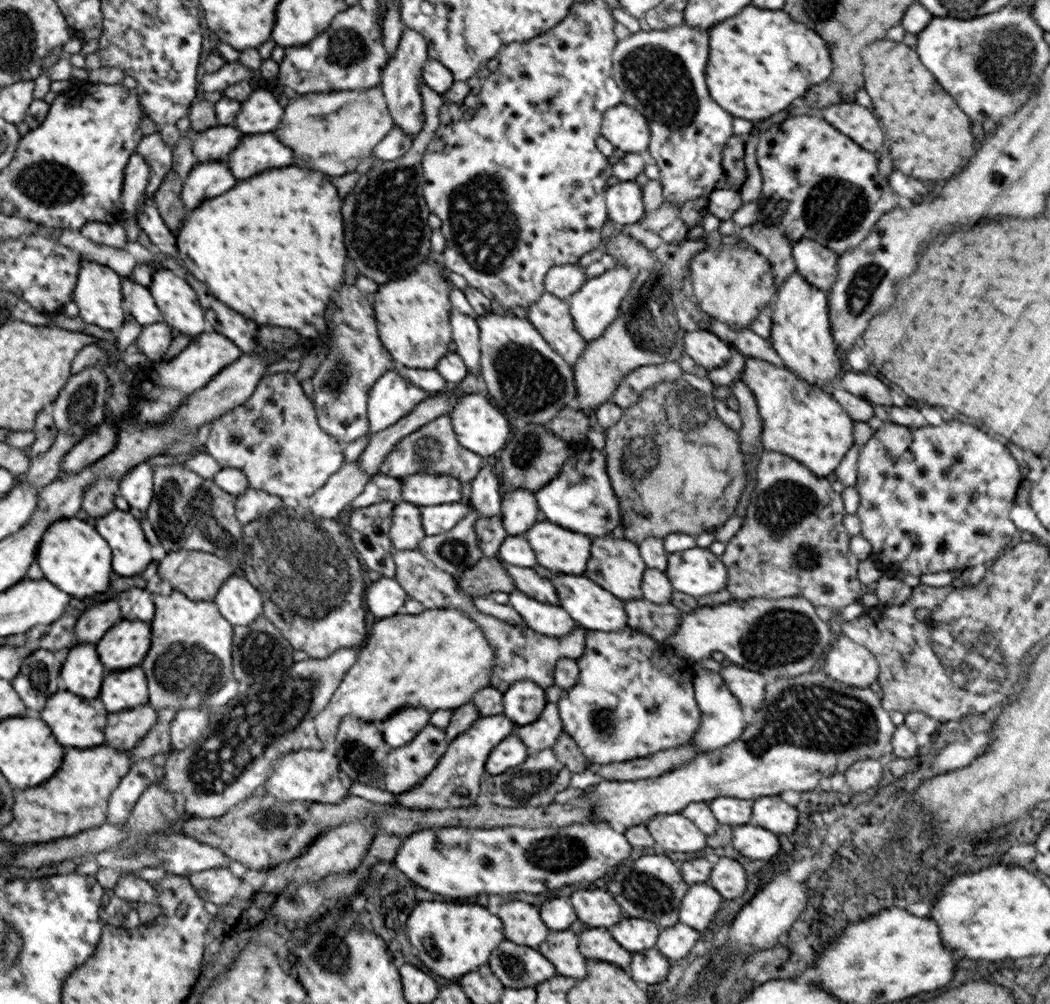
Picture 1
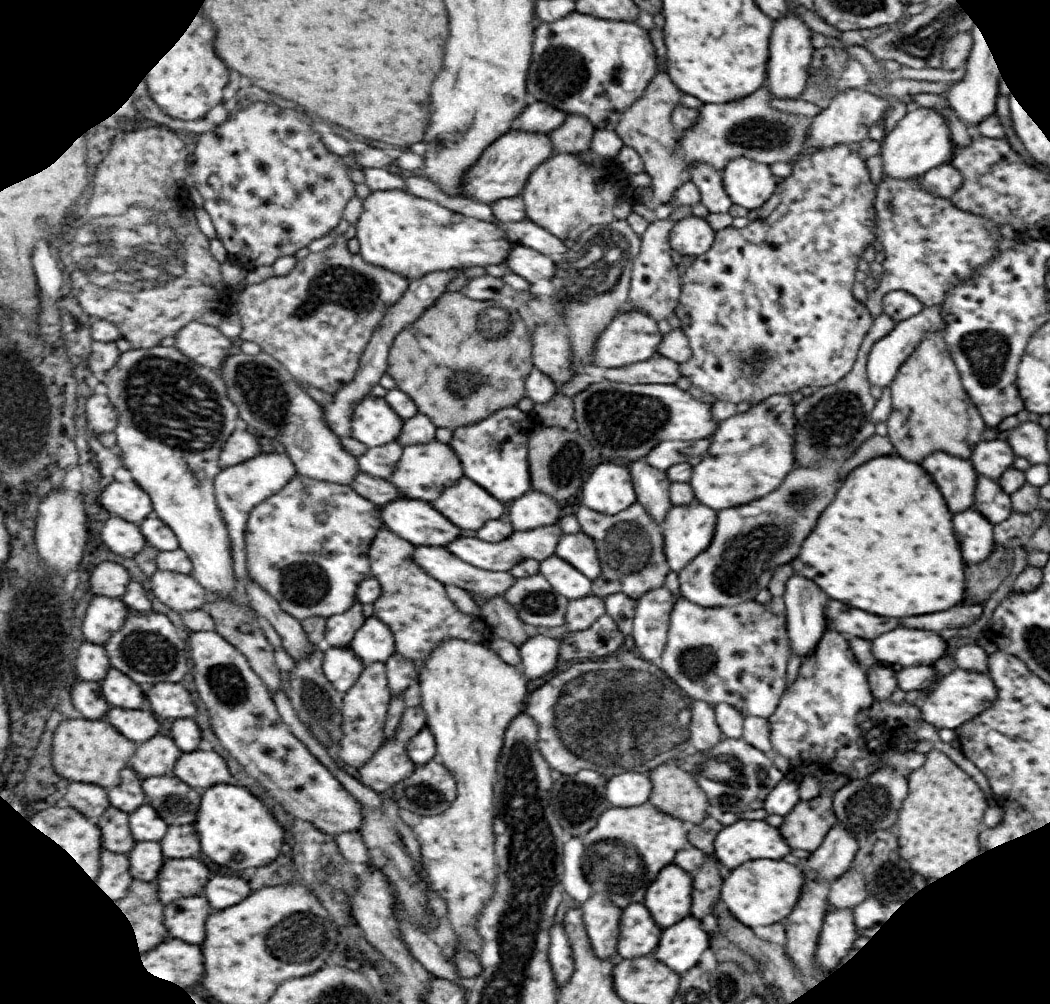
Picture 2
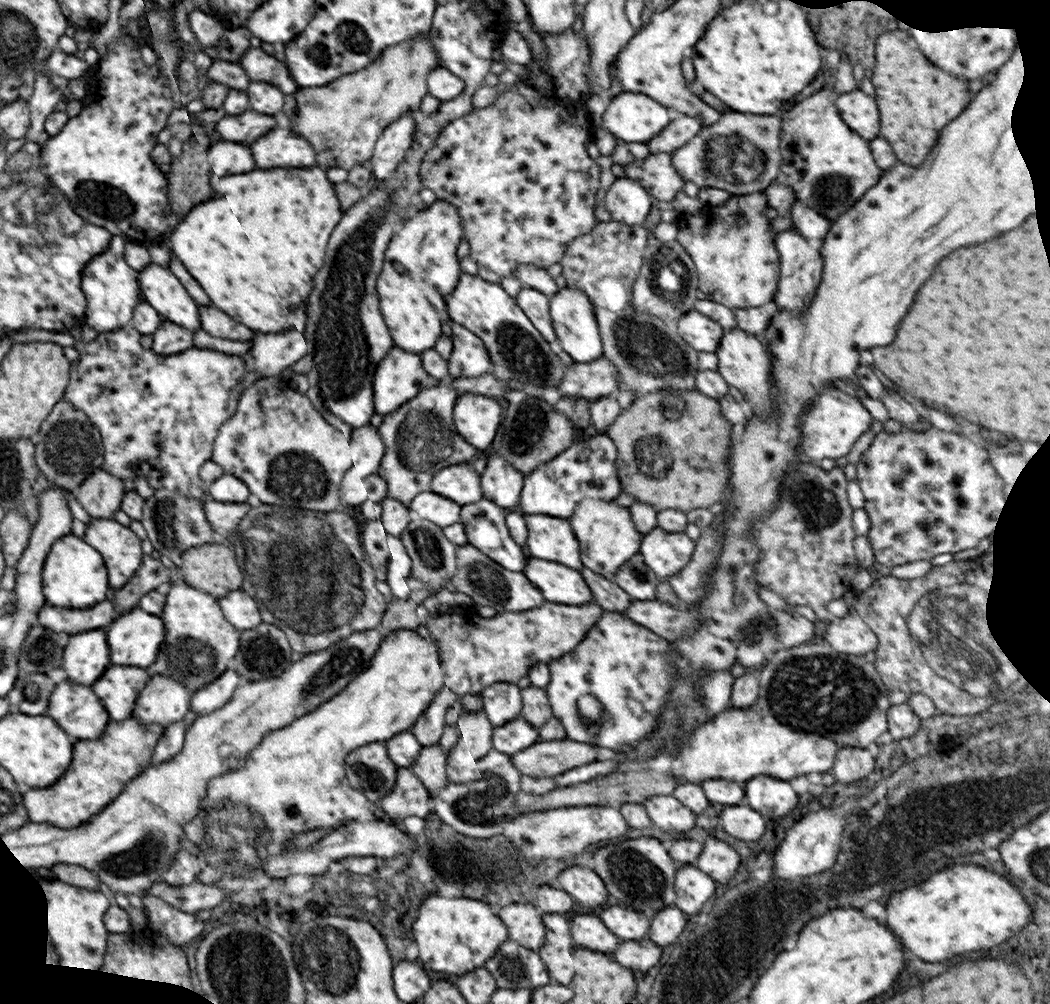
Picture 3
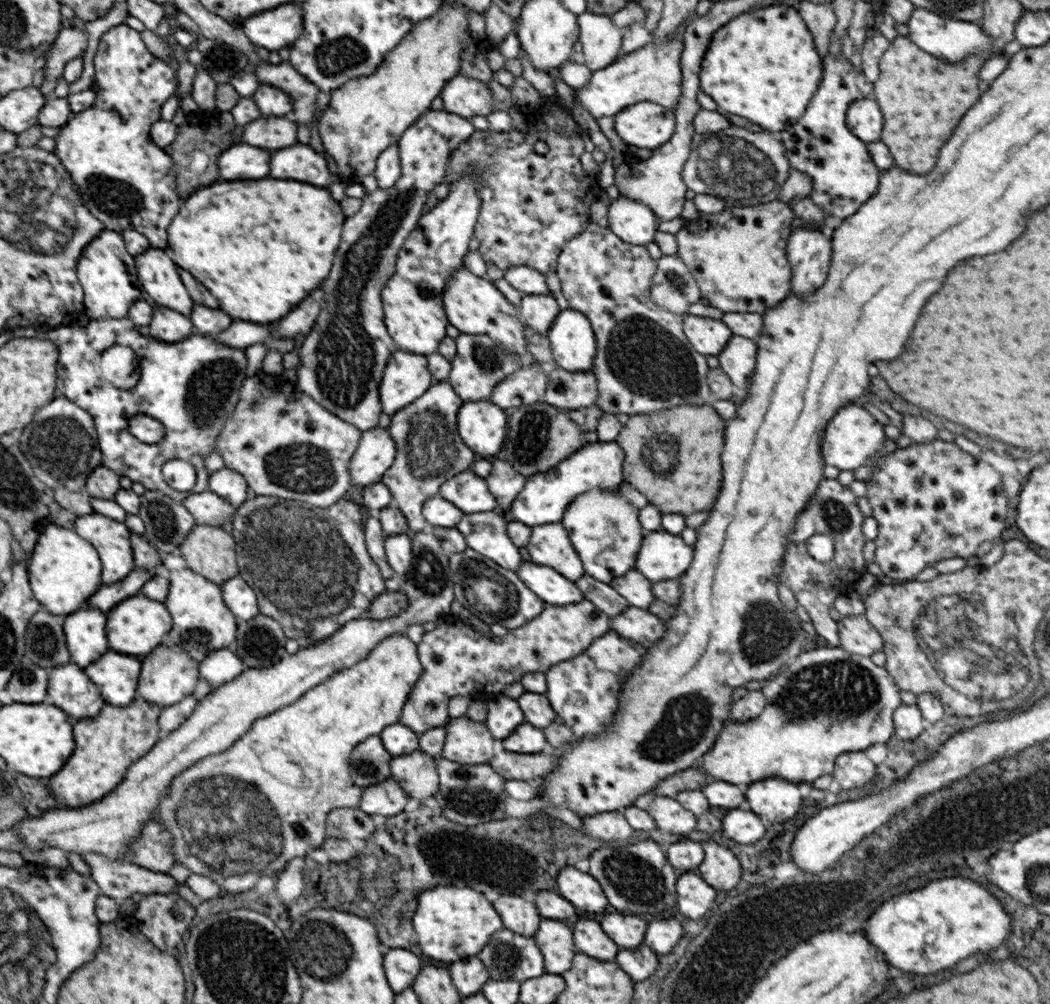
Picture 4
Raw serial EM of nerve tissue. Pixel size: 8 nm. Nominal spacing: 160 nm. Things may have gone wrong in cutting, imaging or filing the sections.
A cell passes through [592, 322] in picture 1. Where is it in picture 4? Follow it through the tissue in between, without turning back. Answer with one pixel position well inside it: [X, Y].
[572, 337]

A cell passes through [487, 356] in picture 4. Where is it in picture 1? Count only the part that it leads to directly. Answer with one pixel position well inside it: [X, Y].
[465, 331]

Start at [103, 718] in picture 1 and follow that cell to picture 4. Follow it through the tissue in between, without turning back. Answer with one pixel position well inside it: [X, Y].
[69, 688]

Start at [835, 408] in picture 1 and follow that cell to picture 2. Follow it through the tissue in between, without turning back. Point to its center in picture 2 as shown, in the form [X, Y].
[410, 235]

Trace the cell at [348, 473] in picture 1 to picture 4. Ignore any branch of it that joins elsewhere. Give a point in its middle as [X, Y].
[376, 451]

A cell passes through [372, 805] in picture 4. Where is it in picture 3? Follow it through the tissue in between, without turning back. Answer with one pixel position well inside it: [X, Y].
[410, 798]

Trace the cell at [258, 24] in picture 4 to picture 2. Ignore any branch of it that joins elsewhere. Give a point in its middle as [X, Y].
[1039, 378]

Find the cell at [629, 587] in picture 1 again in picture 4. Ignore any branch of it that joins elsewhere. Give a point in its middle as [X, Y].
[606, 532]

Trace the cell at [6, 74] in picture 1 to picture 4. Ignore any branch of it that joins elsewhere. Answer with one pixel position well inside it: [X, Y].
[23, 13]

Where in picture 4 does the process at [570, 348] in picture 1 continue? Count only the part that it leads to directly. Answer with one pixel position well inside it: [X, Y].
[539, 311]

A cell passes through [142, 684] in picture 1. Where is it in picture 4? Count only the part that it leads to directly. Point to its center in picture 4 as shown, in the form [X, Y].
[117, 675]

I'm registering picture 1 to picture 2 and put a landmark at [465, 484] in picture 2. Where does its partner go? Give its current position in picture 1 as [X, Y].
[576, 536]

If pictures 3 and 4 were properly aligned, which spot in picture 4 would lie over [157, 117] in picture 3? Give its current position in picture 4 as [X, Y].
[153, 108]

